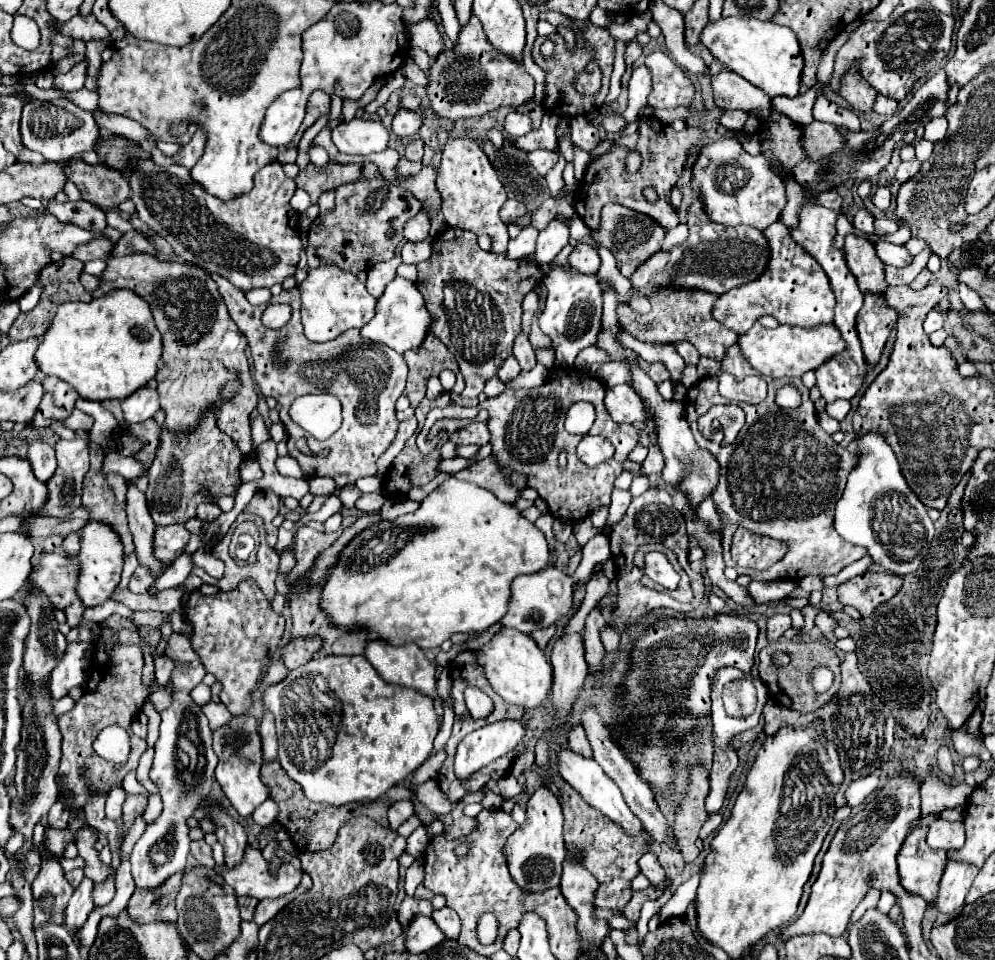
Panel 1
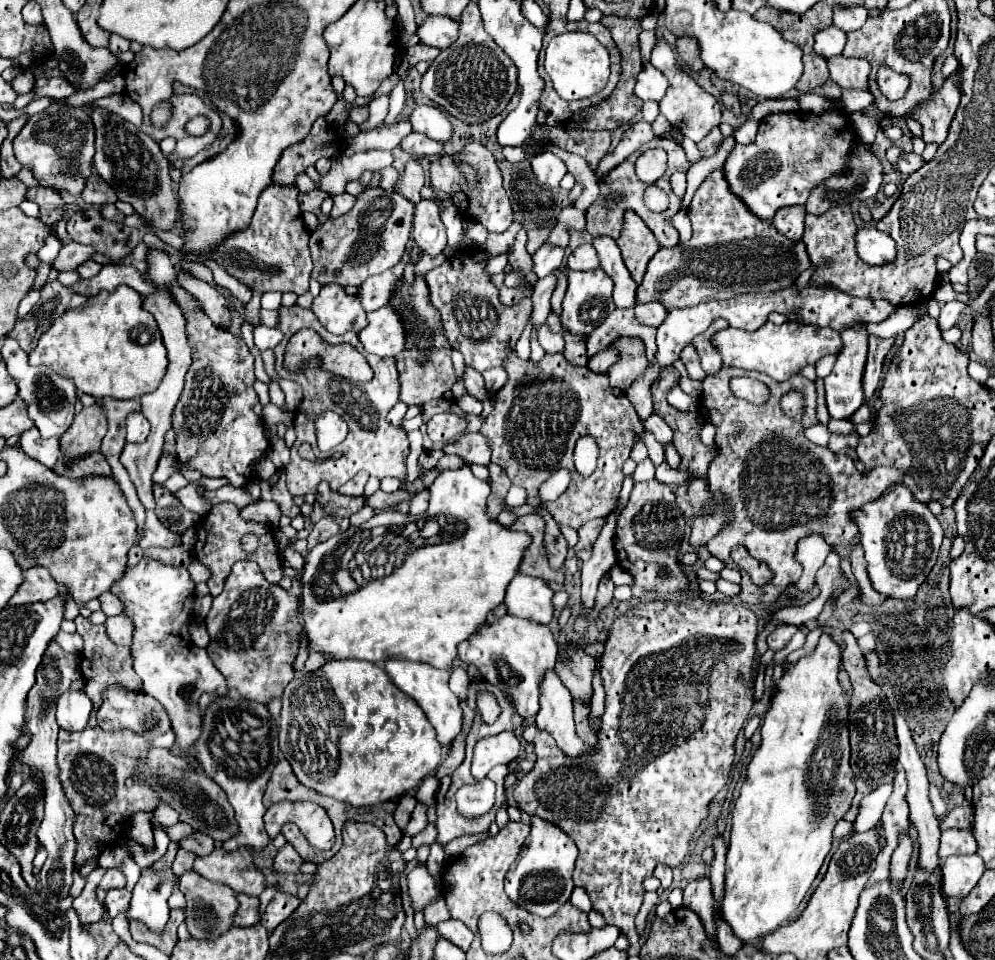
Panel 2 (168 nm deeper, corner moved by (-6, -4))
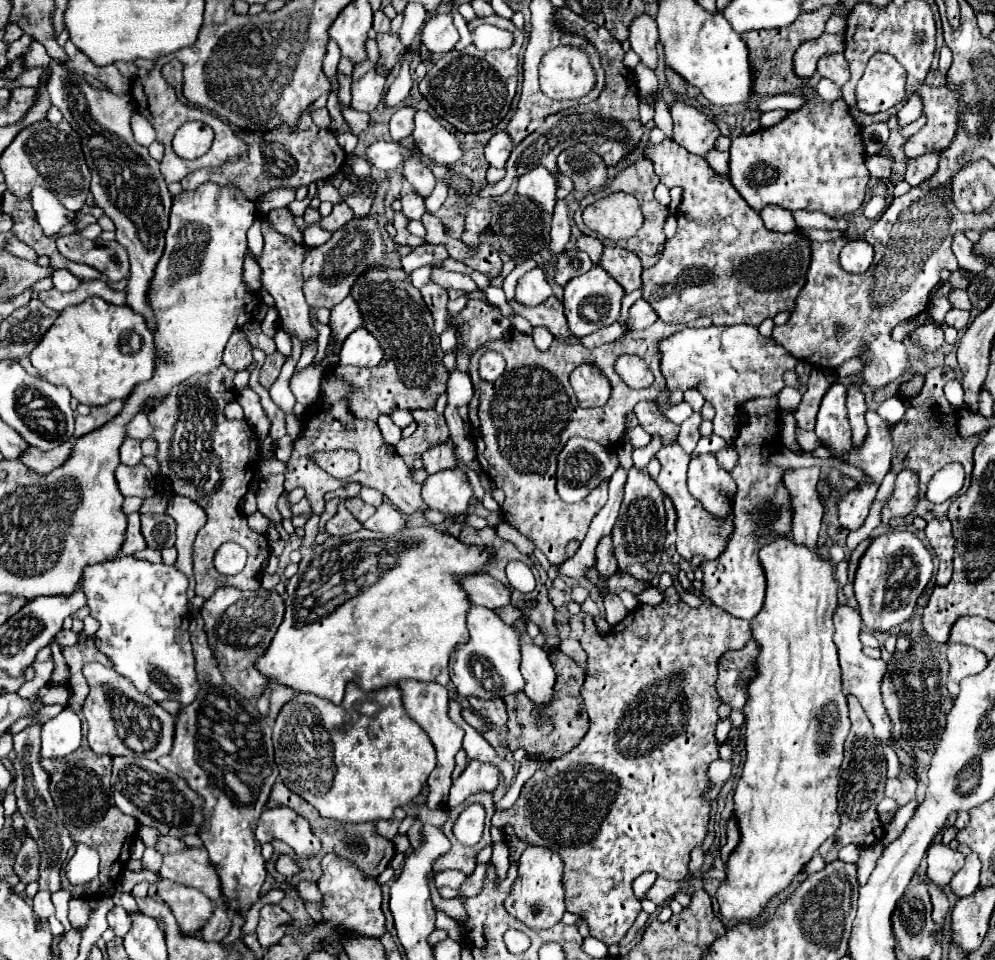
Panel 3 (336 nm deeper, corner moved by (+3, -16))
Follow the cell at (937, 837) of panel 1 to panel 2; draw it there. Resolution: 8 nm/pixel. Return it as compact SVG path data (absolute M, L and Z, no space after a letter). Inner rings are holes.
M943 830L941 832L941 848L939 848L939 858L947 858L953 854L975 854L977 852L977 842L971 834L971 830Z

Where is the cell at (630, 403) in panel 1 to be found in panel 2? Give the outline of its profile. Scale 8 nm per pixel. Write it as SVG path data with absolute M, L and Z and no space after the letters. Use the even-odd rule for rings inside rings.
M651 414L651 416L645 420L645 426L647 426L647 430L651 430L651 432L655 434L655 438L657 438L659 444L663 444L663 446L673 444L673 430L669 428L669 424L667 424L661 416Z

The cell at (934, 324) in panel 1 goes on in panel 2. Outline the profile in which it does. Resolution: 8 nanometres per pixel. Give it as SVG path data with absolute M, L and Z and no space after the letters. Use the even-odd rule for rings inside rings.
M957 300L947 302L947 304L941 308L941 316L937 318L937 320L939 320L941 330L947 330L947 328L955 326L963 310L965 310L965 304L963 304L963 302L957 302Z

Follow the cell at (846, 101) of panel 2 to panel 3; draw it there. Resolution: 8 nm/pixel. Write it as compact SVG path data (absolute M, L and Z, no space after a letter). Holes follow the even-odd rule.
M820 80L818 88L816 88L816 94L818 94L824 102L836 102L836 100L842 100L840 88L836 88L830 80Z

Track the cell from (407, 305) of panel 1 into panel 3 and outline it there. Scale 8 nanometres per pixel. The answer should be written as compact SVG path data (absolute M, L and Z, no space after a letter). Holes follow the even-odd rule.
M358 328L356 332L352 332L352 336L344 340L340 352L340 364L374 368L376 364L380 364L382 356L384 352L380 348L380 342L366 328Z

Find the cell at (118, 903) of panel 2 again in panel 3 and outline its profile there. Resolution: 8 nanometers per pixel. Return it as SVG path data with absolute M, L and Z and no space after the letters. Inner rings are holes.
M114 906L108 912L108 926L114 930L116 936L126 936L126 932L130 930L130 916L122 906Z

